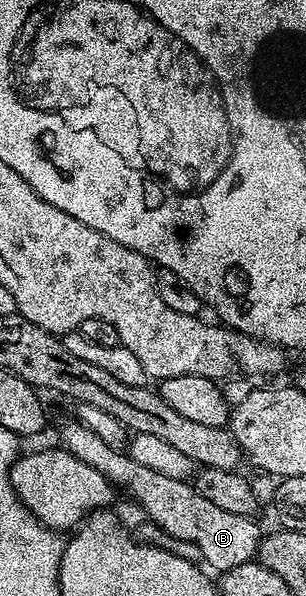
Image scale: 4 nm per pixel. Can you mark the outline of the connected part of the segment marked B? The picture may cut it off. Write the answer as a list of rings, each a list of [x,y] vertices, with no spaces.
[[[74,418],[68,420],[68,424],[59,432],[60,441],[58,440],[58,443],[63,451],[73,454],[73,458],[81,458],[81,462],[85,462],[85,466],[93,466],[93,470],[101,470],[101,474],[105,474],[105,478],[109,478],[111,483],[118,486],[122,491],[124,488],[143,507],[144,514],[165,535],[172,536],[175,540],[184,540],[187,544],[196,544],[199,547],[200,554],[207,559],[208,565],[206,564],[206,567],[208,569],[216,568],[216,573],[222,574],[242,564],[252,563],[256,559],[261,531],[259,532],[258,526],[254,524],[256,521],[252,517],[229,514],[228,511],[213,506],[212,502],[209,502],[208,499],[203,498],[198,493],[194,483],[178,480],[177,478],[165,478],[165,474],[157,474],[154,470],[148,470],[146,466],[133,462],[133,458],[127,455],[126,451],[105,446],[105,442],[101,442],[101,438],[97,438],[97,434],[93,434],[93,430],[89,430],[84,424],[80,424],[78,420]]]

